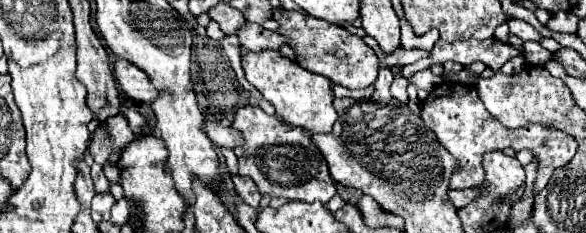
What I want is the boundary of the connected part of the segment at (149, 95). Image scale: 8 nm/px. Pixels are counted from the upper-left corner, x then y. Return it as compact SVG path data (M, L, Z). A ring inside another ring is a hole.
M119 58L115 62L115 78L117 78L121 90L137 102L151 104L161 94L161 92L157 92L157 88L153 88L153 84L149 84L145 72L141 72L141 68L137 68L135 64L129 64L127 60Z

